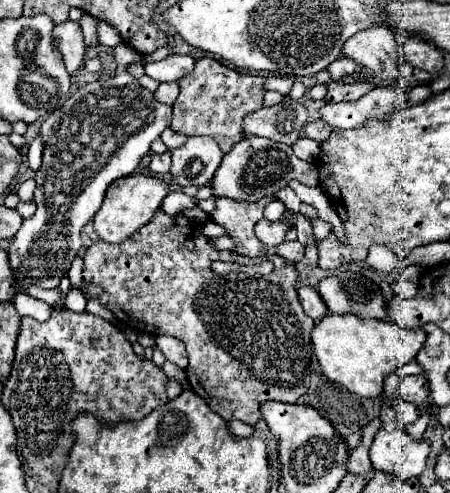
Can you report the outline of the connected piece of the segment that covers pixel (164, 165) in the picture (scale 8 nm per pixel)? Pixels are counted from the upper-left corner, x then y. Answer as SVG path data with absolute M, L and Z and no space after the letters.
M170 152L152 154L152 162L150 162L148 168L150 168L150 172L156 172L156 174L170 172Z

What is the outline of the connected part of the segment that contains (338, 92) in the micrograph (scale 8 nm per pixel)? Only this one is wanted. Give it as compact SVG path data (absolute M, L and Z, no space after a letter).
M330 82L326 102L346 102L358 100L360 96L368 94L368 82Z

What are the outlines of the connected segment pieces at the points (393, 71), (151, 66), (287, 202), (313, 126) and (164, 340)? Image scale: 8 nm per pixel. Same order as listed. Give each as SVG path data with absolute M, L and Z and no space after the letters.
M376 26L358 32L344 44L344 56L352 58L358 66L372 72L380 80L402 80L396 62L398 42L390 28Z
M172 54L160 62L144 64L144 72L158 82L176 82L190 74L194 68L194 58L188 54Z
M290 187L281 189L276 197L283 202L286 211L290 212L290 216L298 214L300 202L296 202L296 194L294 194L294 191Z
M314 120L304 126L304 136L318 140L318 142L324 142L330 136L330 132L332 132L332 128L328 124L324 124L324 120Z
M158 336L156 338L156 348L166 356L168 362L186 368L188 366L188 354L186 348L180 340L176 340L174 336Z

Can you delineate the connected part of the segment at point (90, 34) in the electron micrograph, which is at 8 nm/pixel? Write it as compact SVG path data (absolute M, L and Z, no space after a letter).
M83 12L79 24L82 28L86 46L95 46L99 43L97 39L98 22L99 20L97 18L95 19L93 16L90 16L90 14L86 14L86 12Z

